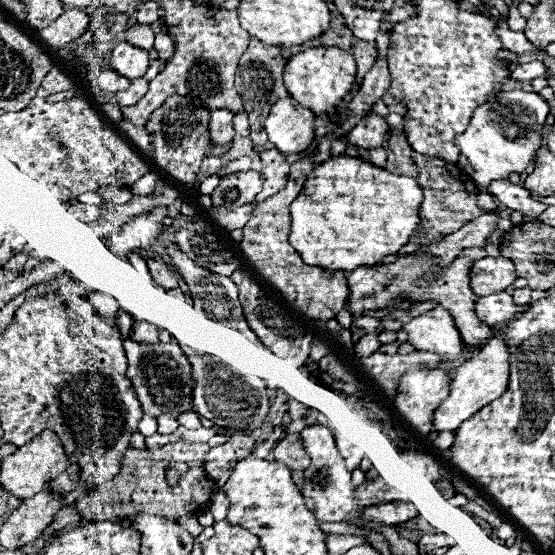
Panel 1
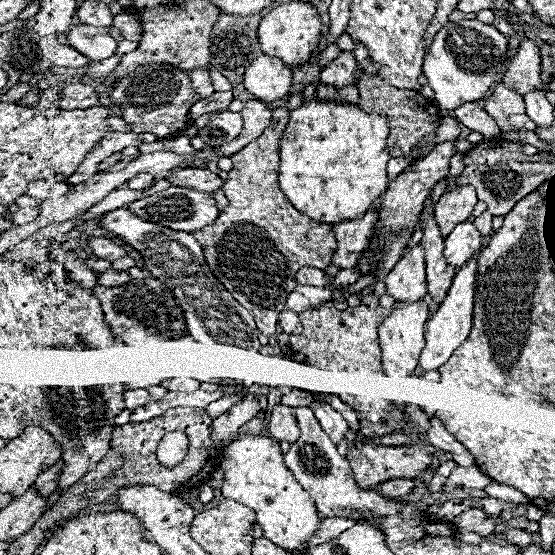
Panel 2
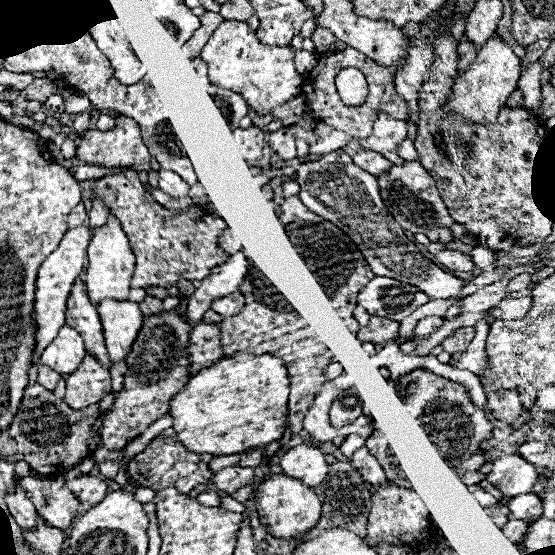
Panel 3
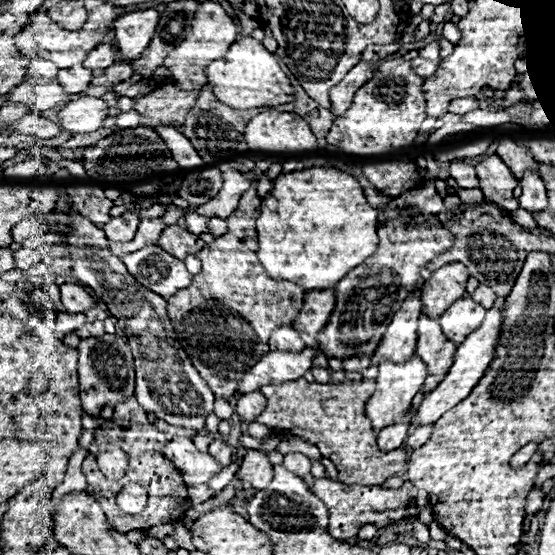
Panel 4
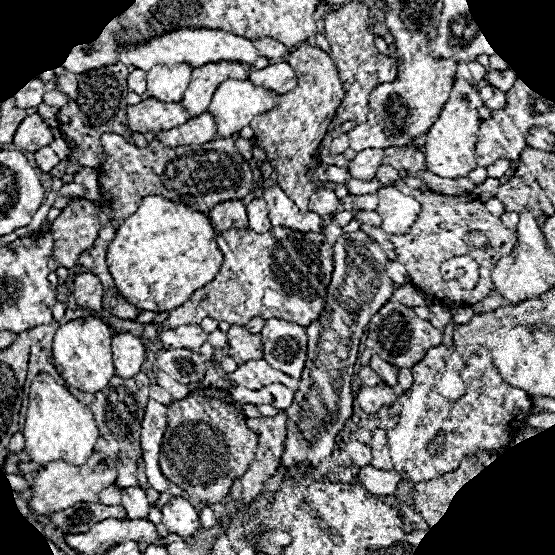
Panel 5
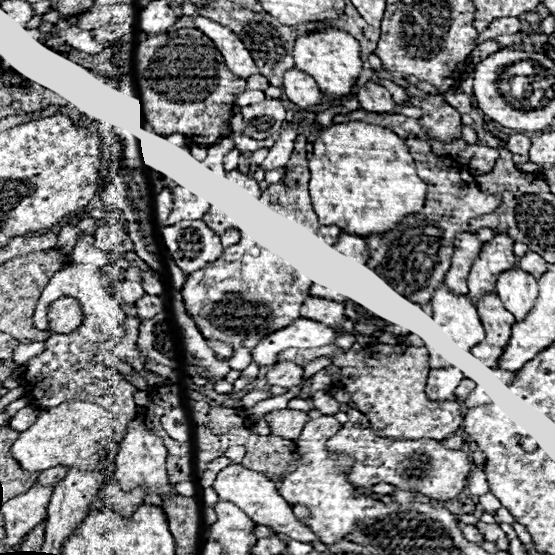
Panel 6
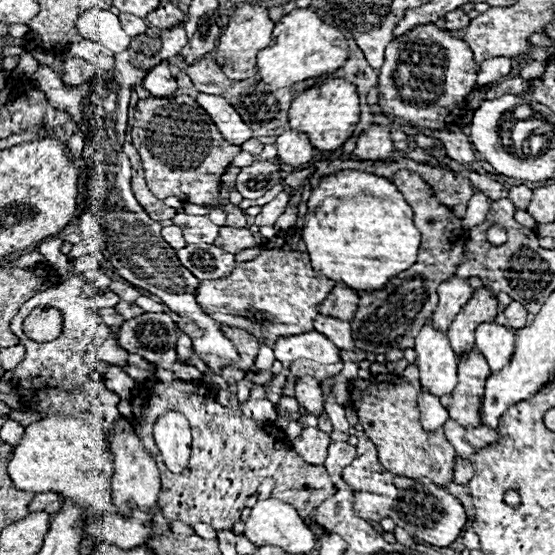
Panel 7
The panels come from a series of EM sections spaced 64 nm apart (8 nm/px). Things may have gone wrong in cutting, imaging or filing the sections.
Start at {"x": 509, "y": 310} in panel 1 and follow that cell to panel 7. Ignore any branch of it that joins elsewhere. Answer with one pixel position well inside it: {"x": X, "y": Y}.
{"x": 498, "y": 345}

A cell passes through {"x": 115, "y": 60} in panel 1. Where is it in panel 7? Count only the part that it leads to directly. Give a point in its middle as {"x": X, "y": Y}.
{"x": 160, "y": 82}

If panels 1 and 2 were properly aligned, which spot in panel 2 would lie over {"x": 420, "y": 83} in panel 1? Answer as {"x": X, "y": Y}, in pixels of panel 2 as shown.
{"x": 377, "y": 13}

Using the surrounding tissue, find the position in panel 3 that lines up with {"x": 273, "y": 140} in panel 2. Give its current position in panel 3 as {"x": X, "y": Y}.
{"x": 298, "y": 408}

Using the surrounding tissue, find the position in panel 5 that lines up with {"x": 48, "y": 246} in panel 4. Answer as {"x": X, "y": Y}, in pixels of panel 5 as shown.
{"x": 341, "y": 445}

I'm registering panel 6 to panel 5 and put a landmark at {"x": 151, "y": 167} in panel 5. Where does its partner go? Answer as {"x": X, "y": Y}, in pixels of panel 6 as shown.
{"x": 450, "y": 216}

